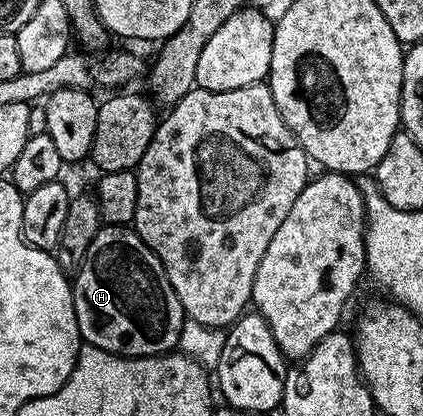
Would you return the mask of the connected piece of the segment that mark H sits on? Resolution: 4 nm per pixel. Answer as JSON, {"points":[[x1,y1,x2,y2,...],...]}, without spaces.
{"points":[[103,226,98,229,80,270,73,277,72,287,76,322,86,344,115,352,117,356,160,356,179,347,178,339,184,321,180,298,176,298,176,290,172,290,168,282,168,274,160,258,156,258,137,232,129,227]]}

